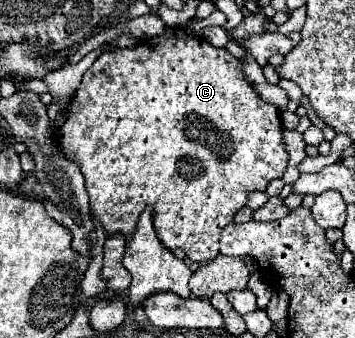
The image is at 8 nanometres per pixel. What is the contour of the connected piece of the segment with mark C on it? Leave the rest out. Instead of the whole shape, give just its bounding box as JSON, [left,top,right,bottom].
[58,26,288,262]

